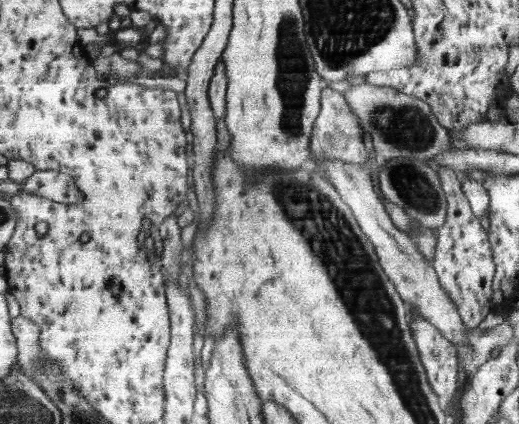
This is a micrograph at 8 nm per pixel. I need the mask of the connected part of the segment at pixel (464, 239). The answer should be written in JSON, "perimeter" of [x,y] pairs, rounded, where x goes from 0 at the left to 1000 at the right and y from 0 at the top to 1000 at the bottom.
{"perimeter":[[[850,394],[846,408],[861,455],[863,512],[861,524],[842,542],[844,573],[834,620],[854,679],[882,722],[894,762],[915,776],[942,745],[942,736],[952,736],[952,660],[960,625],[952,611],[944,550],[927,533],[892,448],[896,413],[861,394]]]}

